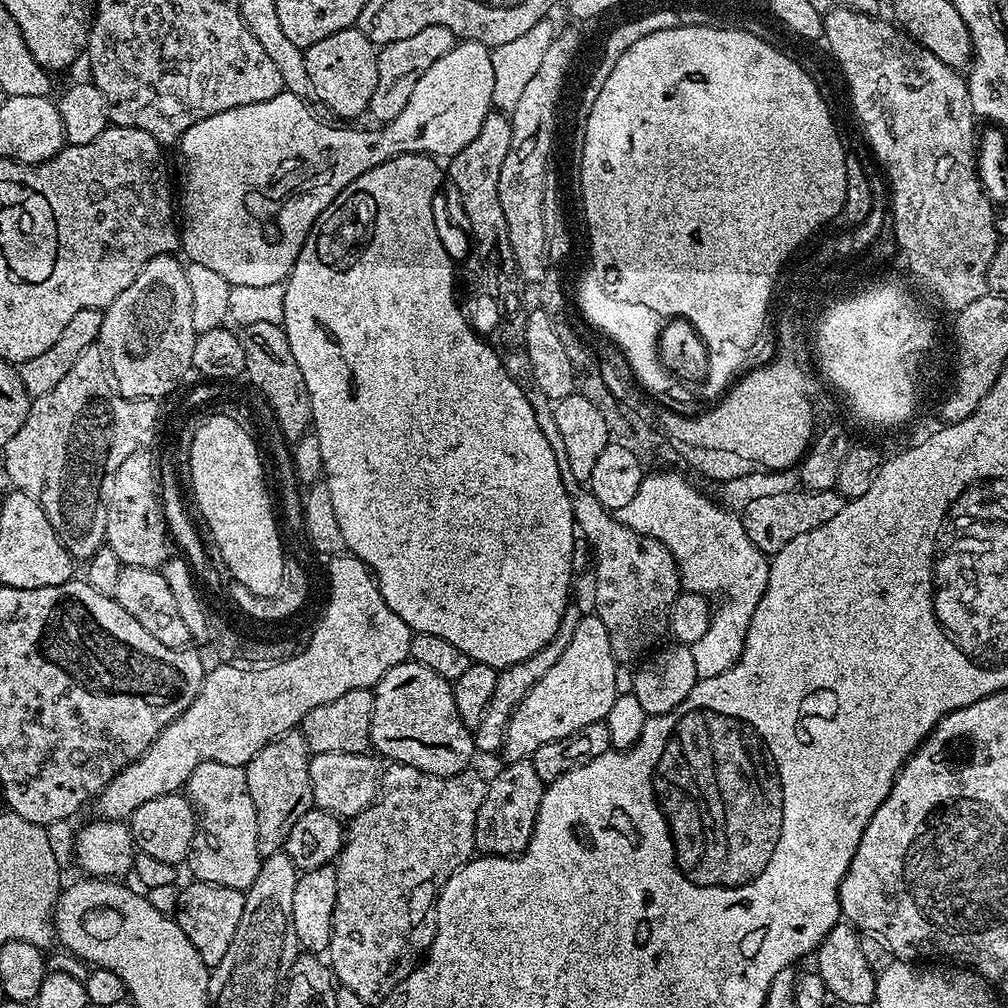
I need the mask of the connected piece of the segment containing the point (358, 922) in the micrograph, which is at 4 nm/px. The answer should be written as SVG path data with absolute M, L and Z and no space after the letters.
M395 762L387 765L388 769L380 772L380 787L375 800L366 810L362 810L357 816L351 817L346 824L344 847L340 849L338 859L334 867L338 874L338 898L334 902L334 922L332 923L332 937L326 949L326 960L330 965L333 977L338 981L339 987L354 990L362 1002L369 1006L379 1006L382 1001L409 976L417 964L424 959L428 947L436 933L434 923L434 909L436 897L440 894L440 888L463 864L473 859L475 844L475 819L478 817L479 807L486 798L488 785L485 777L482 778L473 770L465 770L453 776L431 776L414 766L406 766Z

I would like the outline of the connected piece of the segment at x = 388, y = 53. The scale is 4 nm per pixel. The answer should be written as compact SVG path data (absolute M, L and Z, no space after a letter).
M426 26L426 30L418 30L418 34L413 34L410 38L398 38L398 42L390 42L383 45L377 51L378 58L378 86L374 90L374 98L370 105L371 115L376 115L380 122L387 122L394 119L406 106L406 98L410 98L410 93L414 90L414 85L418 83L418 78L442 58L451 48L457 47L458 37L446 26Z

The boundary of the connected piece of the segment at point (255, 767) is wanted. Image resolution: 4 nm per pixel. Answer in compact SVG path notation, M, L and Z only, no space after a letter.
M293 730L283 732L281 736L262 746L262 750L258 750L258 754L254 754L252 761L244 768L246 786L250 790L250 798L254 801L254 814L258 814L258 854L261 858L281 851L294 822L298 822L302 814L312 811L314 807L308 770L309 759L308 743L304 741L302 733Z

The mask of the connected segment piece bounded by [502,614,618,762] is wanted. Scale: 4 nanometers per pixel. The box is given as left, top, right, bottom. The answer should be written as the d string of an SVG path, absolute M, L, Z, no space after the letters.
M595 614L581 615L566 650L562 650L562 658L546 670L544 677L534 682L530 692L512 712L502 749L504 760L529 759L538 746L566 738L582 730L582 726L605 721L617 698L614 688L617 663L610 650L610 634L606 634L602 618Z

